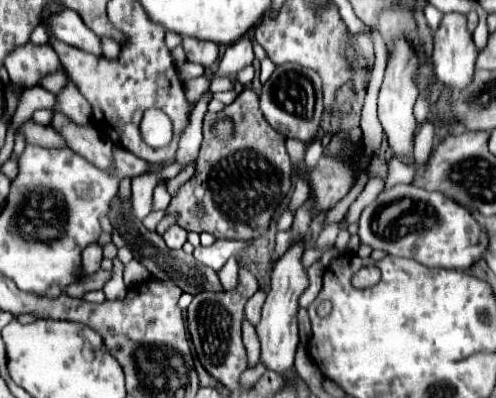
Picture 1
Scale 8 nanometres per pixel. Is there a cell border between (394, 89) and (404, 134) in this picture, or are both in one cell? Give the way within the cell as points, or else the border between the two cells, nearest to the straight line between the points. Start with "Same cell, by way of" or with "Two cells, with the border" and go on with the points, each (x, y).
Same cell, by way of (396, 112)

